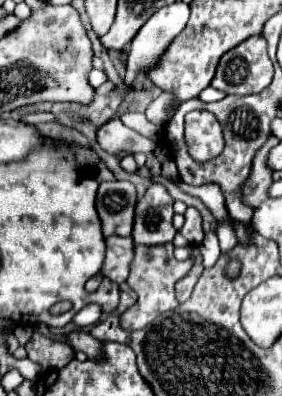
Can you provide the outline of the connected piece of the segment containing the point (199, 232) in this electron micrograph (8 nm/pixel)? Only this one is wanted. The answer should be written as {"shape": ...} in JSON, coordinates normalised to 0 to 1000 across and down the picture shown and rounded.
{"shape":[[[663,525],[663,535],[656,535],[656,566],[649,566],[649,576],[635,586],[649,591],[649,601],[670,616],[706,621],[720,611],[727,586],[720,586],[713,540],[706,540],[699,525]]]}

